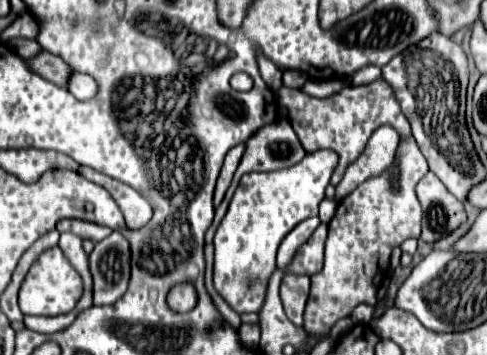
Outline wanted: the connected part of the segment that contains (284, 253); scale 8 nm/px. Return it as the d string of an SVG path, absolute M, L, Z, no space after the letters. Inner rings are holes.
M308 218L306 222L300 222L280 244L278 248L278 266L280 270L286 270L286 266L290 264L292 256L296 254L296 250L312 236L312 232L318 228L320 218Z

